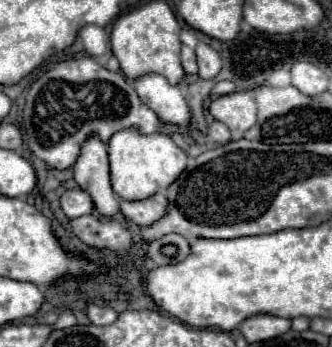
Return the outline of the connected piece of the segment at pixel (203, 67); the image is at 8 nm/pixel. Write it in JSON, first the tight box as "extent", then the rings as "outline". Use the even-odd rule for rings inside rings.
{"extent":[196,43,222,79],"outline":[[[198,43],[196,47],[196,59],[198,59],[198,77],[200,79],[214,79],[222,67],[220,55],[208,47],[206,43]]]}

